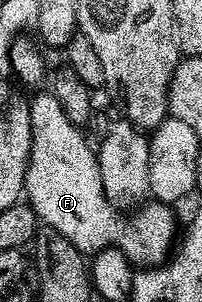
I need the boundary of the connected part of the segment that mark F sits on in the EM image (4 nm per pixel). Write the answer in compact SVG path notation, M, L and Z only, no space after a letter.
M53 93L31 98L29 105L32 149L24 199L39 220L56 229L56 233L64 233L64 237L83 253L97 253L106 247L114 247L129 263L142 269L163 262L176 243L174 215L170 212L173 210L165 203L150 201L139 206L131 219L121 215L118 212L121 210L106 196L95 148L86 144L83 128L64 117L64 109L60 109L60 101L56 101Z

